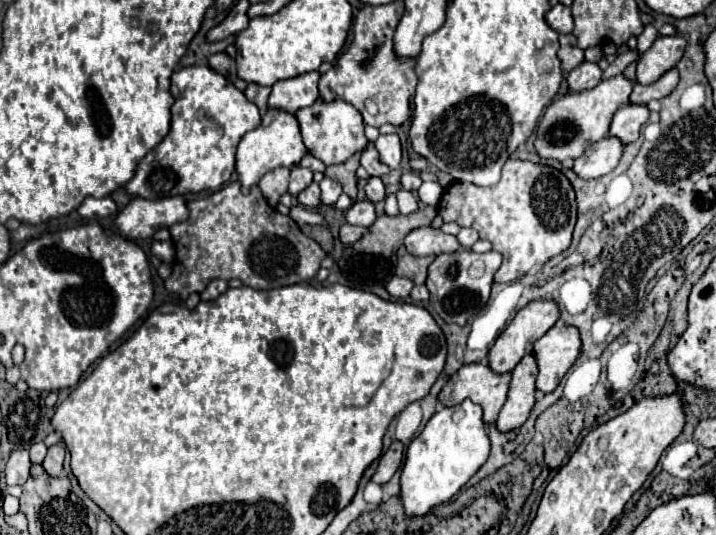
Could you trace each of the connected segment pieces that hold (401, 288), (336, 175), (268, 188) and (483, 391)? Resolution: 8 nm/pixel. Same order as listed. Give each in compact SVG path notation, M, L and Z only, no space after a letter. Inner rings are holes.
M394 275L394 277L390 279L390 283L386 285L388 293L390 293L392 297L398 297L398 299L406 299L406 297L410 295L412 287L414 287L412 279L408 279L408 277L398 277L398 275Z
M358 153L358 155L352 155L346 163L330 165L330 167L326 169L326 173L324 173L326 177L340 181L340 185L344 187L344 191L346 191L352 199L356 199L356 169L360 167L358 159L360 159L360 153Z
M278 167L278 169L266 173L266 175L260 179L258 187L262 189L266 201L268 201L272 207L276 207L278 197L288 191L288 175L290 175L290 169L288 169L288 167Z
M470 363L462 365L458 373L450 377L450 381L438 393L438 401L444 407L452 407L462 403L464 399L472 399L484 409L484 423L490 425L496 421L508 393L510 373L496 375L488 365Z

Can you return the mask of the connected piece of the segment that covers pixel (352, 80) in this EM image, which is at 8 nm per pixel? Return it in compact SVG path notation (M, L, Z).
M404 1L388 5L364 5L352 29L350 47L338 57L338 63L320 77L320 99L334 101L342 99L352 103L364 117L366 125L380 127L384 123L402 125L410 119L410 97L416 89L414 57L400 57L394 51L394 31L402 19Z

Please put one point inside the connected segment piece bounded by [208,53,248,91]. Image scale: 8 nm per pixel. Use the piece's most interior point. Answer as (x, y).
(225, 65)

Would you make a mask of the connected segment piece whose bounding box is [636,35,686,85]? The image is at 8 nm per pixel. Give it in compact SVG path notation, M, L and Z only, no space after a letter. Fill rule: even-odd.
M680 35L658 37L654 45L642 55L636 69L636 81L642 85L650 85L664 71L676 67L676 63L684 53L684 47L686 47L686 39Z

